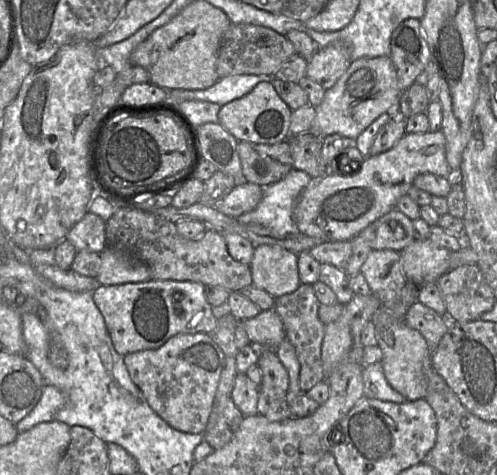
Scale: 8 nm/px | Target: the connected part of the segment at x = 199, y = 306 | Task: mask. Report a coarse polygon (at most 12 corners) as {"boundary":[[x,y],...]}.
{"boundary":[[199,282],[100,285],[93,300],[123,357],[217,319]]}

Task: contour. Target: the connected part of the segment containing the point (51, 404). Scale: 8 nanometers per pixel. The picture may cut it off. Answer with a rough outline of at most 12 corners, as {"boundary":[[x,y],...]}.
{"boundary":[[44,385],[35,407],[16,424],[22,433],[53,420],[63,404],[63,393]]}

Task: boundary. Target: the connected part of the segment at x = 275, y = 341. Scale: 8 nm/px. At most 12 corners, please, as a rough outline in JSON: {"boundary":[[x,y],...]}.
{"boundary":[[274,309],[242,322],[250,345],[276,352],[285,339]]}

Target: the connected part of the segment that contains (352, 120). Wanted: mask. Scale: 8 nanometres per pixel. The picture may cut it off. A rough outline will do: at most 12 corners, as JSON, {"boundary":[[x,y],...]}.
{"boundary":[[389,56],[352,60],[310,132],[355,140],[401,93]]}

